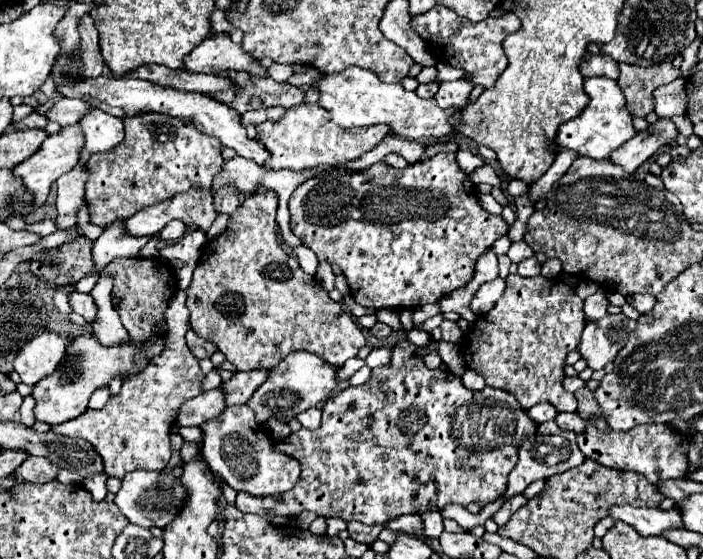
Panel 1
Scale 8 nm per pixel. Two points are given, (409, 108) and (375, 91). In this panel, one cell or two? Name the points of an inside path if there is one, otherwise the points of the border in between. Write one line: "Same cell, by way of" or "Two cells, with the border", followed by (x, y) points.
Same cell, by way of (392, 100)

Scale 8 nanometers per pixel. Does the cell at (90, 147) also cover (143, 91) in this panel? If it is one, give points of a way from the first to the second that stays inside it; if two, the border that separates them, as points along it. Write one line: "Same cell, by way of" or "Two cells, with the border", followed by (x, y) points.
Two cells, with the border (93, 109), (100, 109), (103, 110), (105, 113), (112, 114), (112, 116), (117, 116), (123, 119)

